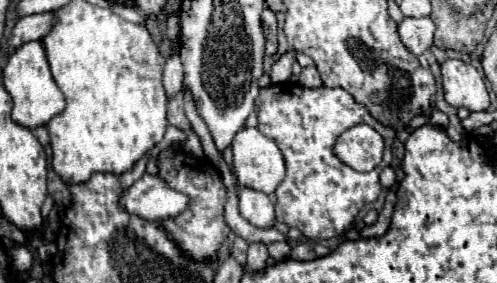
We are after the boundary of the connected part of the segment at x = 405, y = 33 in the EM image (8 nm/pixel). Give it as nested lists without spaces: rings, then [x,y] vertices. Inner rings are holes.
[[[422,16],[422,18],[404,18],[398,24],[398,34],[400,34],[402,44],[414,56],[420,56],[424,50],[428,50],[432,46],[434,22],[428,16]]]

